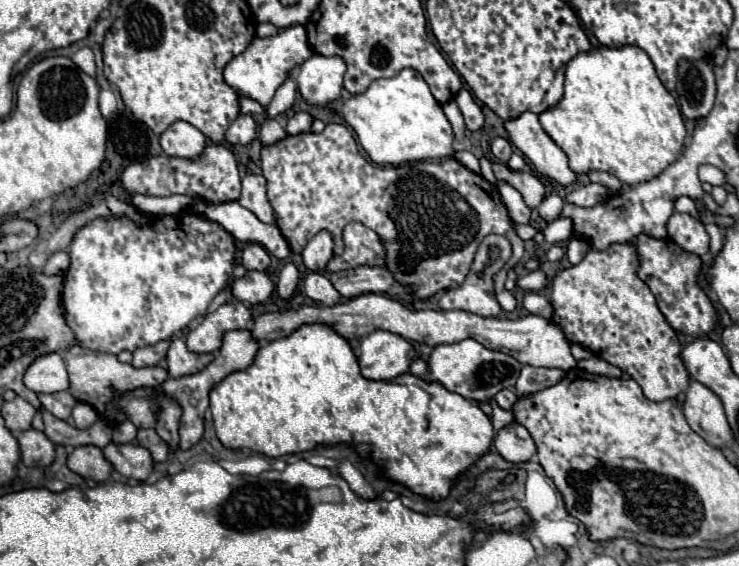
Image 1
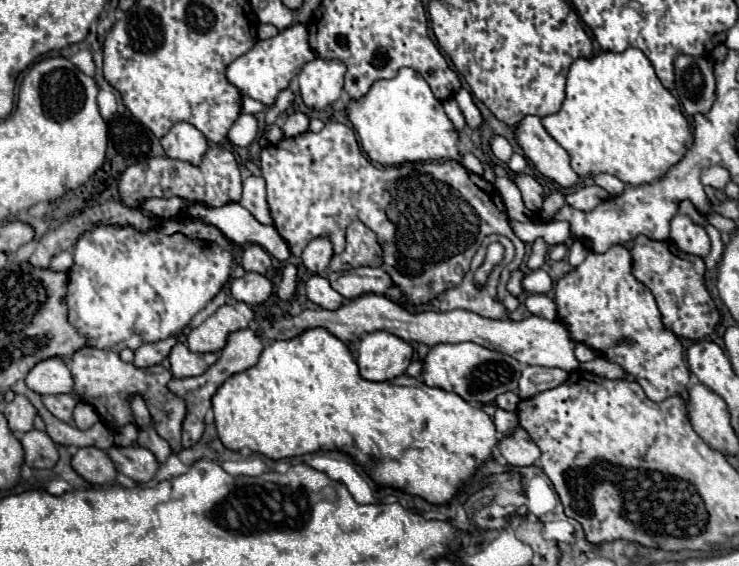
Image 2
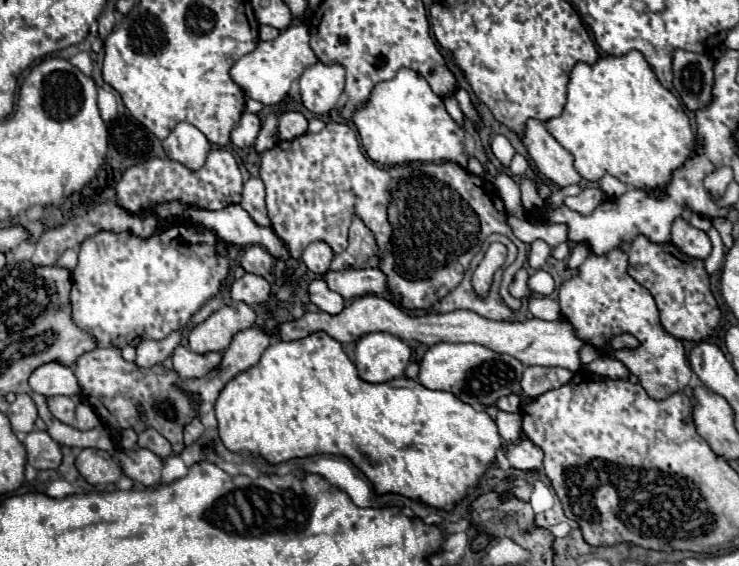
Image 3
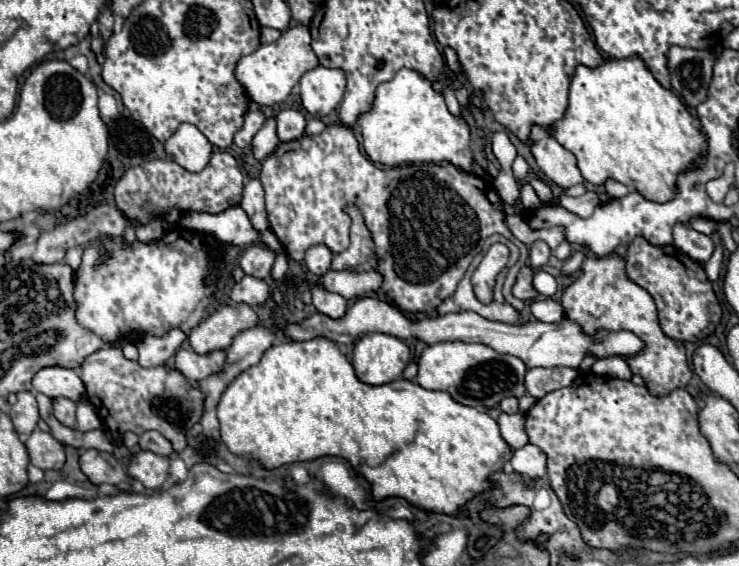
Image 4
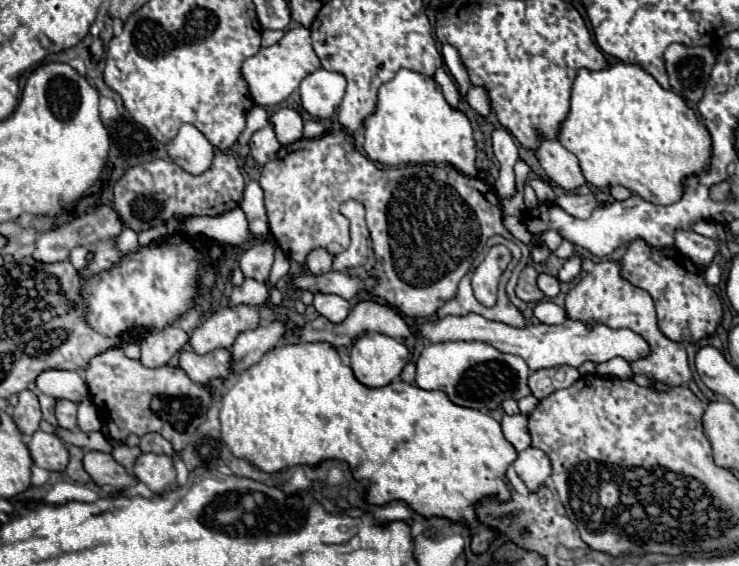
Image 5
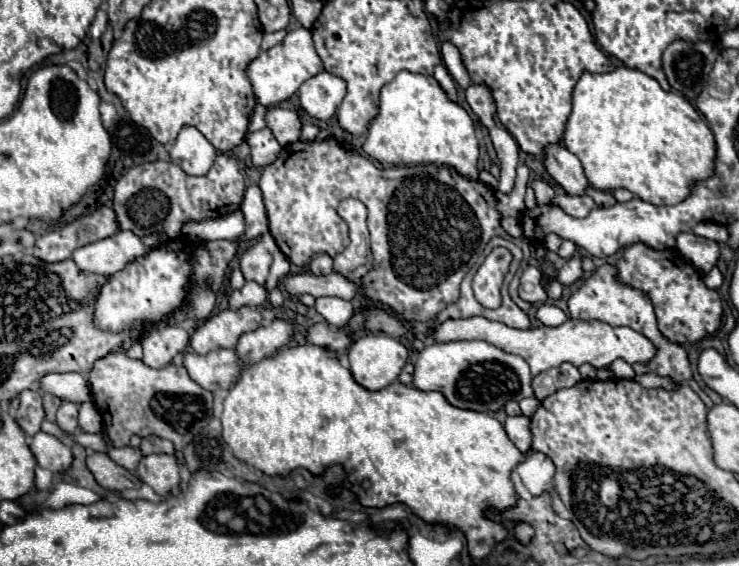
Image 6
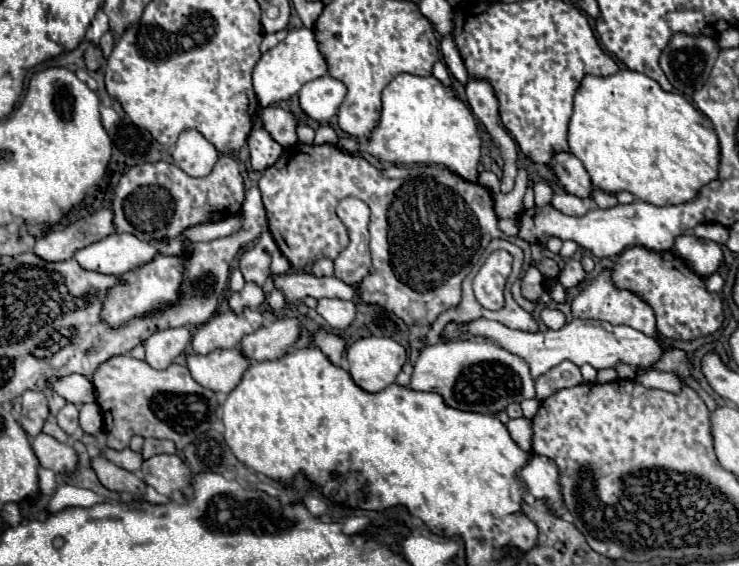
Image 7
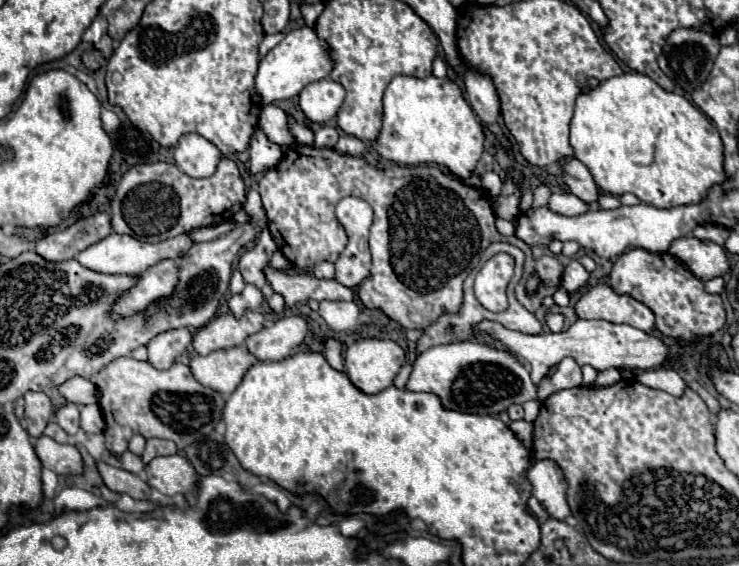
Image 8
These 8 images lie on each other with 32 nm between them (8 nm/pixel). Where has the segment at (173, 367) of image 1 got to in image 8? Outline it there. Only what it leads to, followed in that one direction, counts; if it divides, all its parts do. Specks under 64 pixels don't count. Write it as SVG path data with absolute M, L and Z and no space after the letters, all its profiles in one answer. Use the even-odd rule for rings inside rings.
M236 346L210 352L208 356L192 356L188 366L202 386L230 396L242 382L246 370L256 362L258 360L246 352L246 346Z

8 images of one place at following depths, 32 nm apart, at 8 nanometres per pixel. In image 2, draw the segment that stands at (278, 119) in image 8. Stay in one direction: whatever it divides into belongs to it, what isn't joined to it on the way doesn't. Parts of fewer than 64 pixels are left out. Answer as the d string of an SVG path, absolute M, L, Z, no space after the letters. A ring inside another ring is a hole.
M296 112L296 114L292 114L292 116L286 118L286 122L284 122L284 126L282 126L284 136L286 136L286 138L298 136L298 134L302 134L302 132L308 130L308 124L310 124L310 118L308 118L306 114L302 114L302 112Z

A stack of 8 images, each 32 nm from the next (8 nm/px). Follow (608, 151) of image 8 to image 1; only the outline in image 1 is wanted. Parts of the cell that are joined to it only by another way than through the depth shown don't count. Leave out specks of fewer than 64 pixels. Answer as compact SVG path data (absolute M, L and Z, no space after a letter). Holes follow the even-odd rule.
M630 44L622 48L596 46L586 52L578 52L578 56L566 64L562 100L552 108L546 108L546 112L540 112L538 120L544 132L564 150L568 166L576 174L584 174L590 168L602 170L630 186L652 180L664 172L682 154L686 138L680 108L670 92L660 84L650 56L642 48Z

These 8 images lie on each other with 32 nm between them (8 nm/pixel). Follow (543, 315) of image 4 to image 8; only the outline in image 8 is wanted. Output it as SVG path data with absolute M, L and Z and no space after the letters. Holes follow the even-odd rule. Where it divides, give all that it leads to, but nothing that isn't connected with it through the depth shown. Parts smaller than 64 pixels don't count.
M548 312L544 316L544 324L552 330L552 332L560 332L564 328L564 316L562 314L554 314L554 312Z

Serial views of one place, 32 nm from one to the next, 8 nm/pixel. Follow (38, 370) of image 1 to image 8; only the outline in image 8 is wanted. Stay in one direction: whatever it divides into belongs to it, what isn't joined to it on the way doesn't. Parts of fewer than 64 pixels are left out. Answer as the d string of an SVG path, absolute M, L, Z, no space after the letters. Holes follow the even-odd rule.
M72 376L70 380L62 382L58 386L58 392L72 404L96 404L98 396L96 396L96 386L82 378L82 376Z

